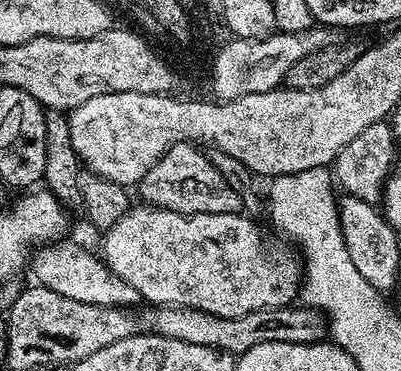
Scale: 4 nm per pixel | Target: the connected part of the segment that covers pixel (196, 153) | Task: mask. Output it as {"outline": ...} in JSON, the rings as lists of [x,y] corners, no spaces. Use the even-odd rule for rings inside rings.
{"outline":[[[178,143],[169,148],[161,161],[157,161],[157,165],[153,165],[153,169],[149,169],[149,173],[145,173],[143,180],[137,184],[138,191],[144,204],[186,215],[236,213],[241,207],[237,193],[210,164],[206,154],[198,146],[189,143]]]}

